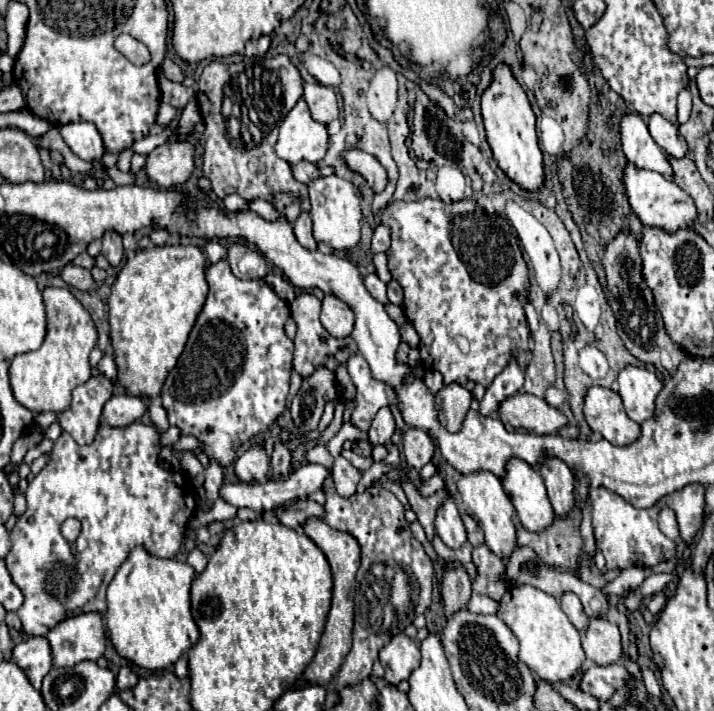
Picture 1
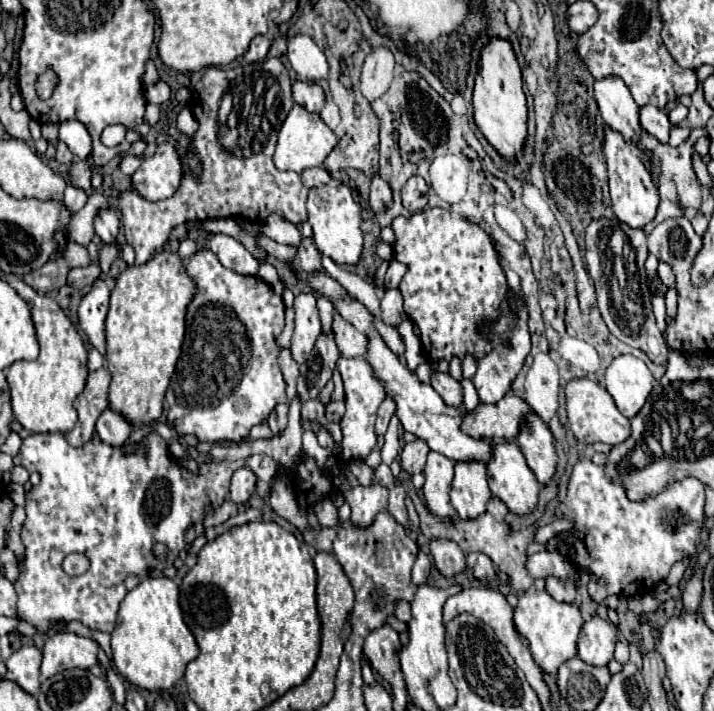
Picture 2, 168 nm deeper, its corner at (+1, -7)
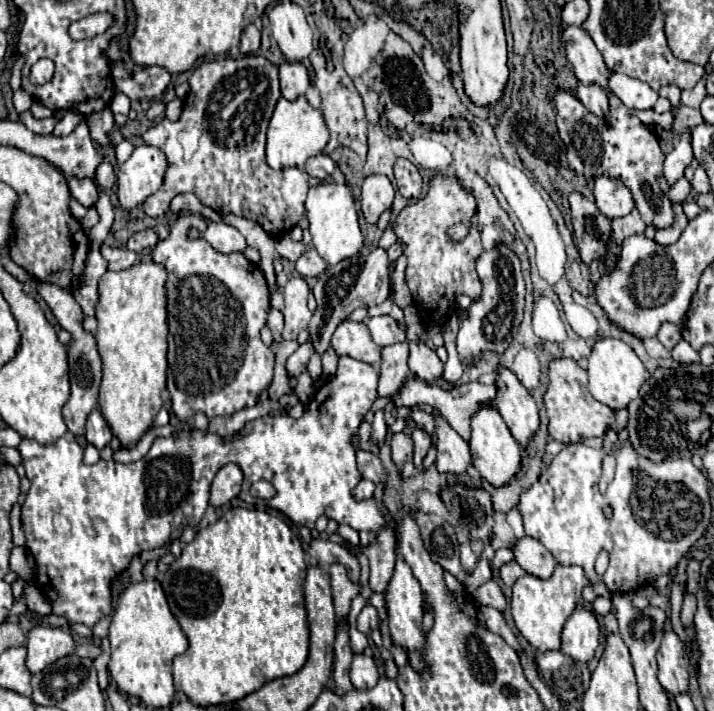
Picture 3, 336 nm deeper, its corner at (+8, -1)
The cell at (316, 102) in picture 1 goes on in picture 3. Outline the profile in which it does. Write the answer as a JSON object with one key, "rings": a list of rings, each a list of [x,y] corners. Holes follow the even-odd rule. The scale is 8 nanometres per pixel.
{"rings":[[[282,63],[278,69],[282,97],[286,97],[288,101],[296,101],[296,97],[306,95],[310,87],[310,75],[302,63]]]}

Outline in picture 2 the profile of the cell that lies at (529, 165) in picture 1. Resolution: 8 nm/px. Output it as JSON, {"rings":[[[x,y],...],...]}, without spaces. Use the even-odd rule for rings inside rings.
{"rings":[[[493,37],[481,47],[481,57],[477,63],[475,89],[473,89],[473,111],[475,123],[487,141],[501,155],[517,155],[523,149],[527,137],[527,105],[521,87],[521,69],[517,55],[507,39]]]}

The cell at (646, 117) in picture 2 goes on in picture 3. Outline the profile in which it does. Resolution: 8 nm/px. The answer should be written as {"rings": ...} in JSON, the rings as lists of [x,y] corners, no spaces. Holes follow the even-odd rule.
{"rings":[[[612,73],[608,87],[628,109],[652,109],[658,99],[658,93],[652,91],[646,83],[620,73]]]}

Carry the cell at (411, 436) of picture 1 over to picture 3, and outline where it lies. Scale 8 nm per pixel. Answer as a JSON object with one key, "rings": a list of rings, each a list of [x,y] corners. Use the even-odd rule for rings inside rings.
{"rings":[[[406,433],[392,435],[392,461],[398,467],[412,461],[412,453],[414,453],[414,441],[410,435],[406,435]]]}

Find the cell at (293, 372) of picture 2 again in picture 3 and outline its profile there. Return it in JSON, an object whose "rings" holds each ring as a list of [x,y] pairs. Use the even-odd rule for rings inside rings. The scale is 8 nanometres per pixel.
{"rings":[[[270,309],[268,313],[268,327],[272,331],[272,337],[274,337],[274,343],[280,343],[282,341],[282,329],[284,329],[284,317],[278,309]]]}

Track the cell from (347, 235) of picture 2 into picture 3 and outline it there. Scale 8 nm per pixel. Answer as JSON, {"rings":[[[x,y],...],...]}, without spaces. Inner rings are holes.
{"rings":[[[324,181],[324,183],[314,185],[308,191],[306,217],[310,221],[312,245],[316,247],[318,255],[328,265],[336,265],[342,259],[354,257],[362,249],[364,239],[362,239],[362,233],[360,233],[360,227],[358,227],[358,213],[356,213],[356,207],[354,207],[354,197],[344,183]]]}

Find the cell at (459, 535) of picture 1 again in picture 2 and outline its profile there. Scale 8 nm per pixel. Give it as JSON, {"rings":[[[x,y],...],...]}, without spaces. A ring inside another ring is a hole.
{"rings":[[[429,451],[423,473],[425,473],[423,497],[431,513],[443,519],[457,519],[455,509],[451,507],[451,499],[449,499],[453,461],[437,451]]]}

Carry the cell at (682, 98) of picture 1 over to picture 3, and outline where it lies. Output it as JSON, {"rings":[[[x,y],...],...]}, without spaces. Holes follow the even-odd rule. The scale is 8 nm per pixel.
{"rings":[[[668,85],[668,87],[662,87],[660,89],[660,95],[670,99],[670,103],[674,108],[673,114],[676,116],[678,107],[680,106],[680,89],[676,85]]]}

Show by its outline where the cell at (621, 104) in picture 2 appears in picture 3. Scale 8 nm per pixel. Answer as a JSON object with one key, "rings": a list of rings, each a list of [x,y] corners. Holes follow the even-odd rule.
{"rings":[[[572,25],[564,29],[562,41],[578,81],[584,85],[604,85],[604,91],[612,95],[612,91],[608,89],[610,69],[604,65],[604,59],[596,49],[594,41],[588,37],[588,33],[582,27]]]}

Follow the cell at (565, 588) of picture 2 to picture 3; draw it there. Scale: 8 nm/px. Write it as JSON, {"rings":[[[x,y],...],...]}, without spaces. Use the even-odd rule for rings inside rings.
{"rings":[[[522,537],[516,541],[514,547],[514,557],[516,563],[530,575],[540,577],[540,579],[548,579],[552,577],[554,569],[556,569],[556,561],[554,557],[546,551],[546,547],[530,537]]]}

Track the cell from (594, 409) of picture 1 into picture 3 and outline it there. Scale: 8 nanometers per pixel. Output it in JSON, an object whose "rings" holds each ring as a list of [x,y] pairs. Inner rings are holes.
{"rings":[[[554,359],[550,363],[550,385],[544,395],[546,413],[550,419],[548,433],[562,443],[602,437],[614,423],[614,411],[598,403],[588,391],[588,373],[574,359]]]}

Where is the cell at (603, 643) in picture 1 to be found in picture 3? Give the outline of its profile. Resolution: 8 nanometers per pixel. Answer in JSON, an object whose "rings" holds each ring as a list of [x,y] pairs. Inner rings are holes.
{"rings":[[[576,609],[562,629],[562,651],[574,661],[590,661],[602,639],[602,629],[592,611]]]}

